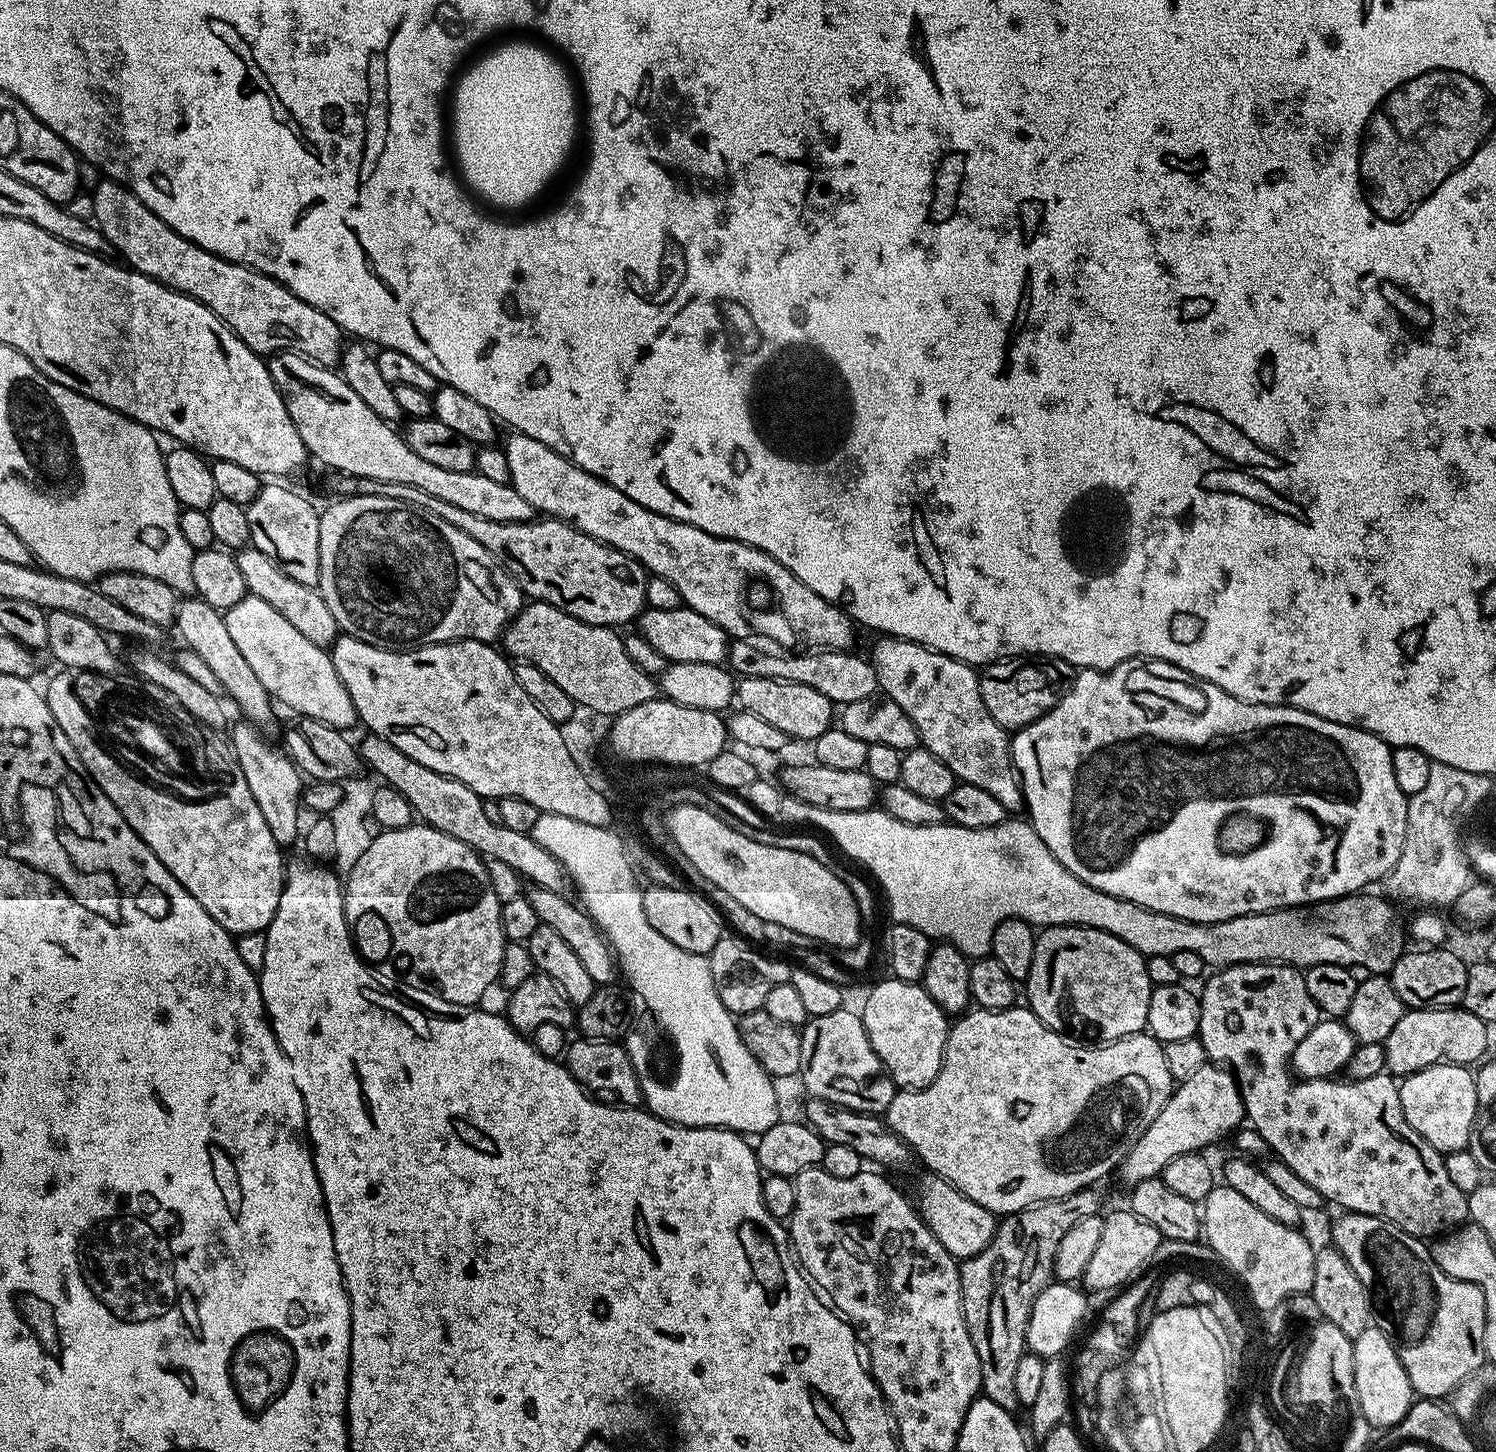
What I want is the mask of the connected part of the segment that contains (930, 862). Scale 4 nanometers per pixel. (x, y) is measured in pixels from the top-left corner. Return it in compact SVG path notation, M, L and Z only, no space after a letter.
M795 798L783 801L782 812L792 820L817 824L825 837L832 836L831 843L837 849L840 847L850 859L869 868L888 895L888 908L892 911L891 919L895 923L914 926L914 930L922 930L922 934L933 941L952 944L963 956L969 958L987 957L992 950L994 930L1002 920L1009 920L1011 916L1033 926L1097 928L1111 936L1117 936L1145 958L1172 956L1176 951L1190 950L1191 953L1198 954L1205 965L1215 966L1217 969L1233 964L1287 964L1289 968L1307 970L1314 966L1337 964L1350 969L1362 966L1369 974L1388 974L1406 951L1405 921L1404 924L1400 921L1395 906L1387 904L1392 902L1383 895L1342 896L1338 900L1315 905L1316 916L1307 916L1307 911L1304 910L1286 908L1279 912L1259 912L1253 916L1230 918L1226 922L1195 924L1189 920L1180 920L1177 916L1168 916L1165 912L1143 908L1117 896L1107 896L1082 882L1077 876L1070 874L1070 870L1066 870L1066 866L1062 866L1062 862L1054 858L1054 854L1050 854L1046 842L1038 838L1031 823L1024 818L1020 821L1008 818L998 826L982 830L963 828L951 822L934 826L910 826L906 822L898 822L898 818L890 818L890 814L875 807L861 812L839 812L819 808Z

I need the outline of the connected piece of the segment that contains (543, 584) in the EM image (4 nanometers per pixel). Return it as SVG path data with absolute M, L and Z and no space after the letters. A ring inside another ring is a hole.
M422 490L409 504L438 514L452 526L469 534L508 571L525 597L541 600L587 624L620 626L645 611L646 582L649 573L633 556L595 540L577 528L555 518L533 518L526 523L493 522L467 513L451 502L439 501Z

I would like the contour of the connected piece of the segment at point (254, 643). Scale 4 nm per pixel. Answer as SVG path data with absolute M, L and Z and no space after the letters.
M249 594L242 602L224 612L224 621L231 640L246 657L254 674L258 674L258 682L266 686L273 701L280 703L281 700L289 708L289 713L314 718L331 728L348 730L352 723L357 723L356 707L346 686L342 686L342 678L338 678L338 670L334 670L331 655L325 649L314 646L314 642L308 641L303 634L298 634L298 630L294 630L294 626L290 626L290 622L286 622L286 618L282 618L274 606L270 606L270 602L262 602L262 598Z

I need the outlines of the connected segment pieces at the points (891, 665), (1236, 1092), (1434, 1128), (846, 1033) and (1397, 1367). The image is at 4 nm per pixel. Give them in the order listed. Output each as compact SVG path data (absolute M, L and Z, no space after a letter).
M886 635L873 642L870 659L879 691L894 698L906 710L906 718L914 722L922 747L930 750L934 758L942 758L959 783L978 786L978 790L987 790L988 786L994 792L1014 790L1008 776L1012 764L1010 736L1001 724L994 722L990 710L986 710L980 693L980 677L973 665L912 640Z
M1205 1066L1198 1070L1198 1074L1179 1081L1173 1087L1158 1118L1146 1126L1146 1130L1124 1156L1118 1175L1128 1186L1143 1180L1157 1179L1170 1158L1178 1158L1178 1154L1208 1150L1204 1148L1218 1143L1223 1136L1231 1137L1245 1120L1244 1103L1236 1077L1223 1066Z
M1431 1064L1428 1068L1419 1068L1416 1072L1409 1072L1399 1081L1400 1097L1402 1098L1402 1114L1406 1114L1406 1122L1410 1122L1410 1126L1414 1126L1414 1130L1418 1130L1418 1134L1422 1134L1422 1138L1426 1138L1426 1142L1430 1142L1430 1146L1434 1146L1441 1152L1447 1154L1449 1152L1462 1152L1468 1148L1468 1140L1472 1137L1472 1127L1476 1121L1476 1107L1478 1106L1478 1094L1476 1093L1476 1078L1471 1067L1462 1064Z
M840 1006L832 1010L836 1012L813 1015L803 1025L800 1034L802 1066L799 1083L804 1083L809 1097L837 1104L840 1108L869 1114L887 1113L890 1102L898 1091L896 1083L884 1071L884 1063L880 1061L878 1054L874 1054L861 1013L847 1012L846 1009L847 1007Z
M1370 1326L1353 1340L1354 1350L1354 1386L1356 1387L1355 1403L1360 1403L1359 1415L1367 1420L1376 1430L1387 1430L1394 1427L1410 1410L1414 1393L1410 1378L1398 1358L1392 1345L1392 1337L1382 1329Z

